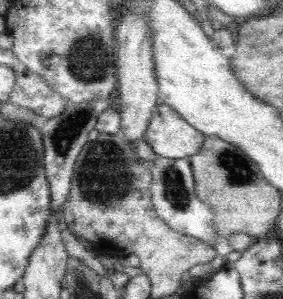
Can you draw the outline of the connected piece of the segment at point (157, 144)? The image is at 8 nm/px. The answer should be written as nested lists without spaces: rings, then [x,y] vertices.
[[[158,104],[148,124],[144,141],[162,157],[192,157],[201,150],[206,136],[168,104]]]

